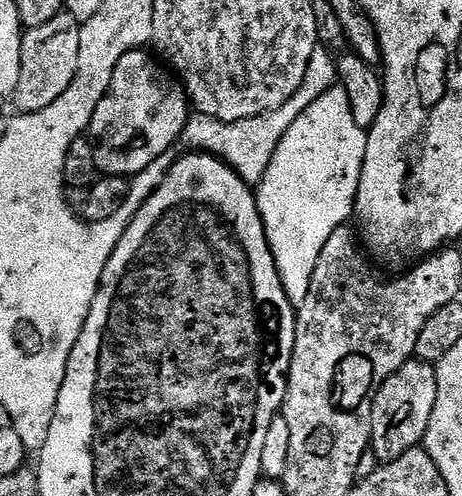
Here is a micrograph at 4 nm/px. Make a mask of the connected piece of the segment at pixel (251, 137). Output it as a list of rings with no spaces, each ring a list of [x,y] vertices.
[[[323,45],[312,53],[309,60],[304,83],[297,89],[292,99],[288,99],[279,108],[262,112],[260,115],[250,116],[248,119],[224,121],[214,116],[199,114],[191,117],[182,132],[181,146],[190,151],[210,153],[221,158],[226,164],[232,166],[241,175],[246,185],[256,187],[267,173],[268,163],[279,146],[280,139],[284,137],[292,123],[308,109],[324,93],[337,82],[337,58],[335,54]]]

